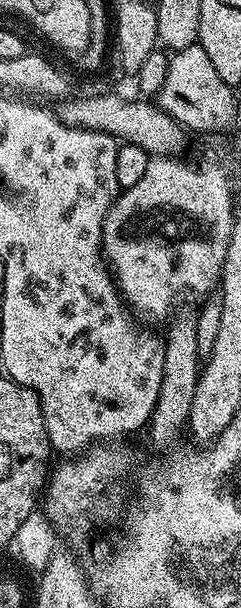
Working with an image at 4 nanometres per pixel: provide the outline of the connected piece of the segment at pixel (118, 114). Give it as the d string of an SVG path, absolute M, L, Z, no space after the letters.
M93 94L90 98L73 98L69 96L60 103L61 107L56 107L55 113L62 122L66 122L68 126L75 128L83 128L84 130L98 130L104 134L110 134L112 138L120 140L122 143L130 142L139 148L143 148L151 156L177 156L182 153L181 149L185 146L185 137L187 131L175 120L171 120L171 116L167 116L167 112L160 106L149 100L141 100L145 102L128 102L125 98L120 98L117 94Z

